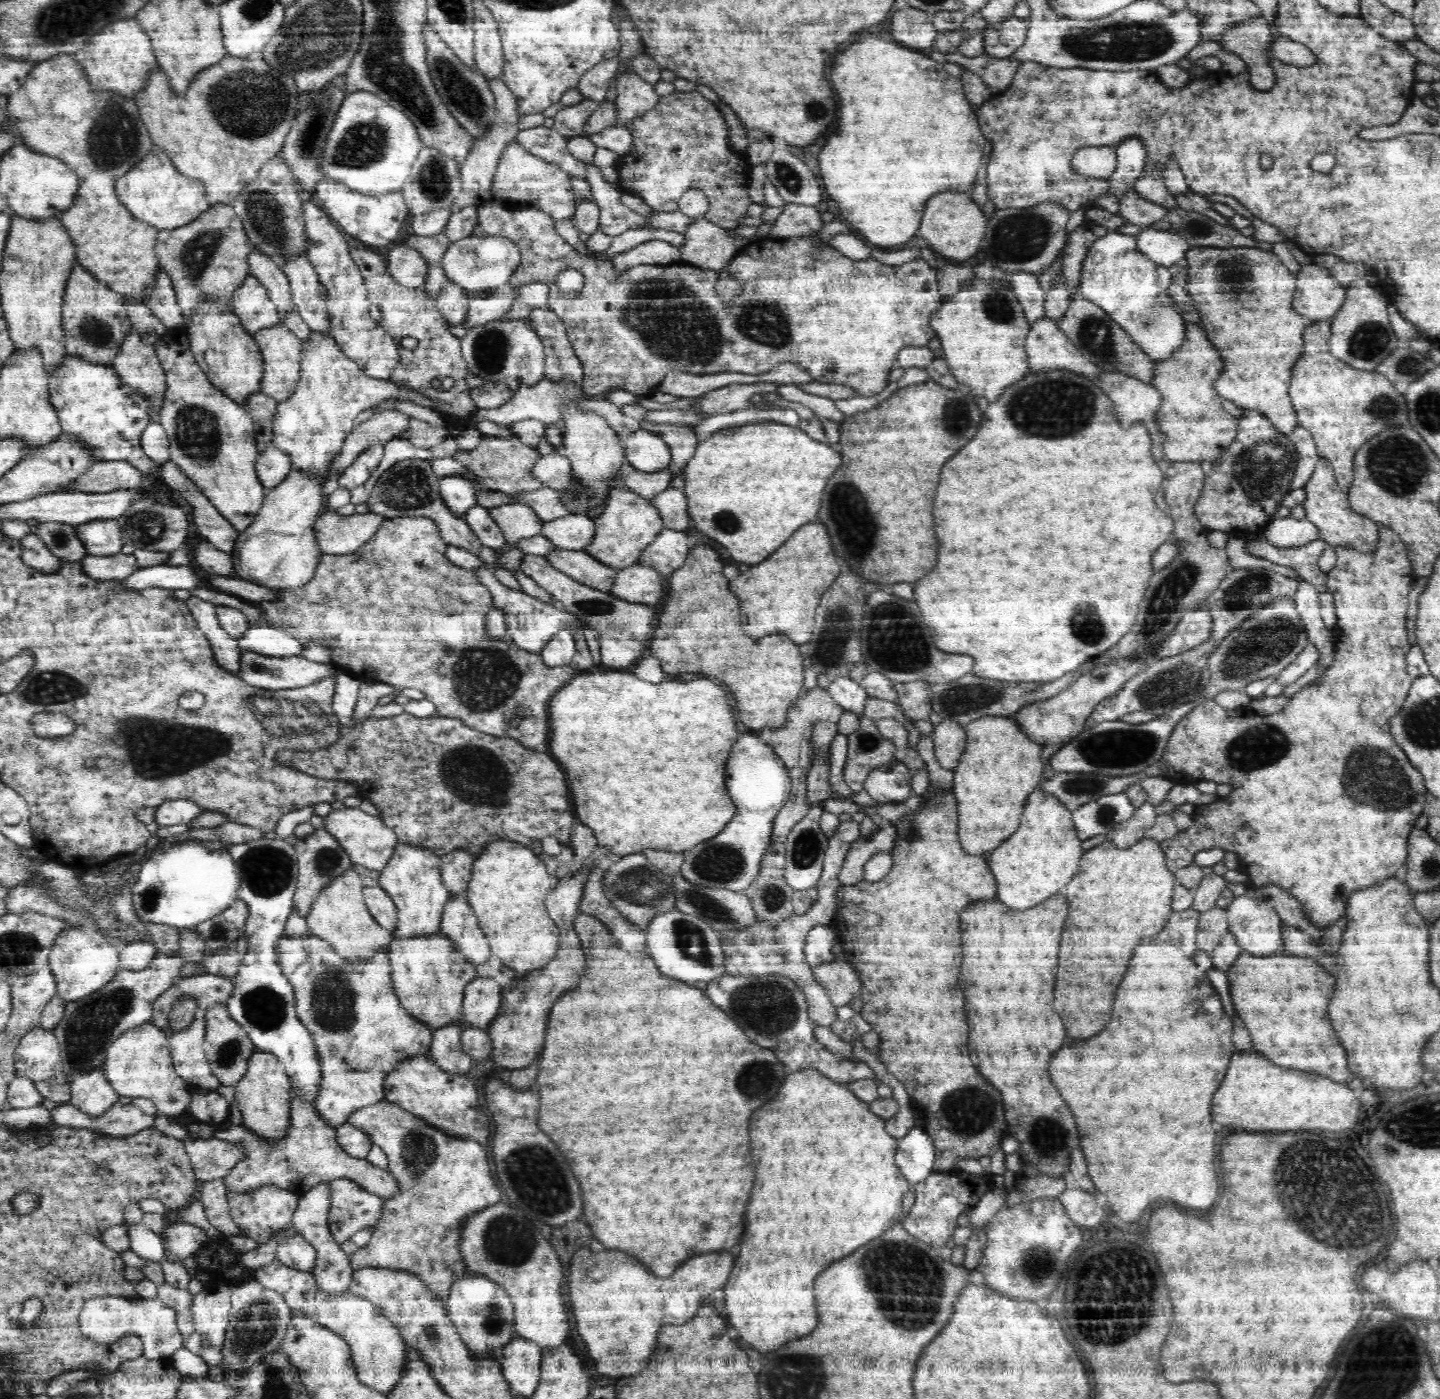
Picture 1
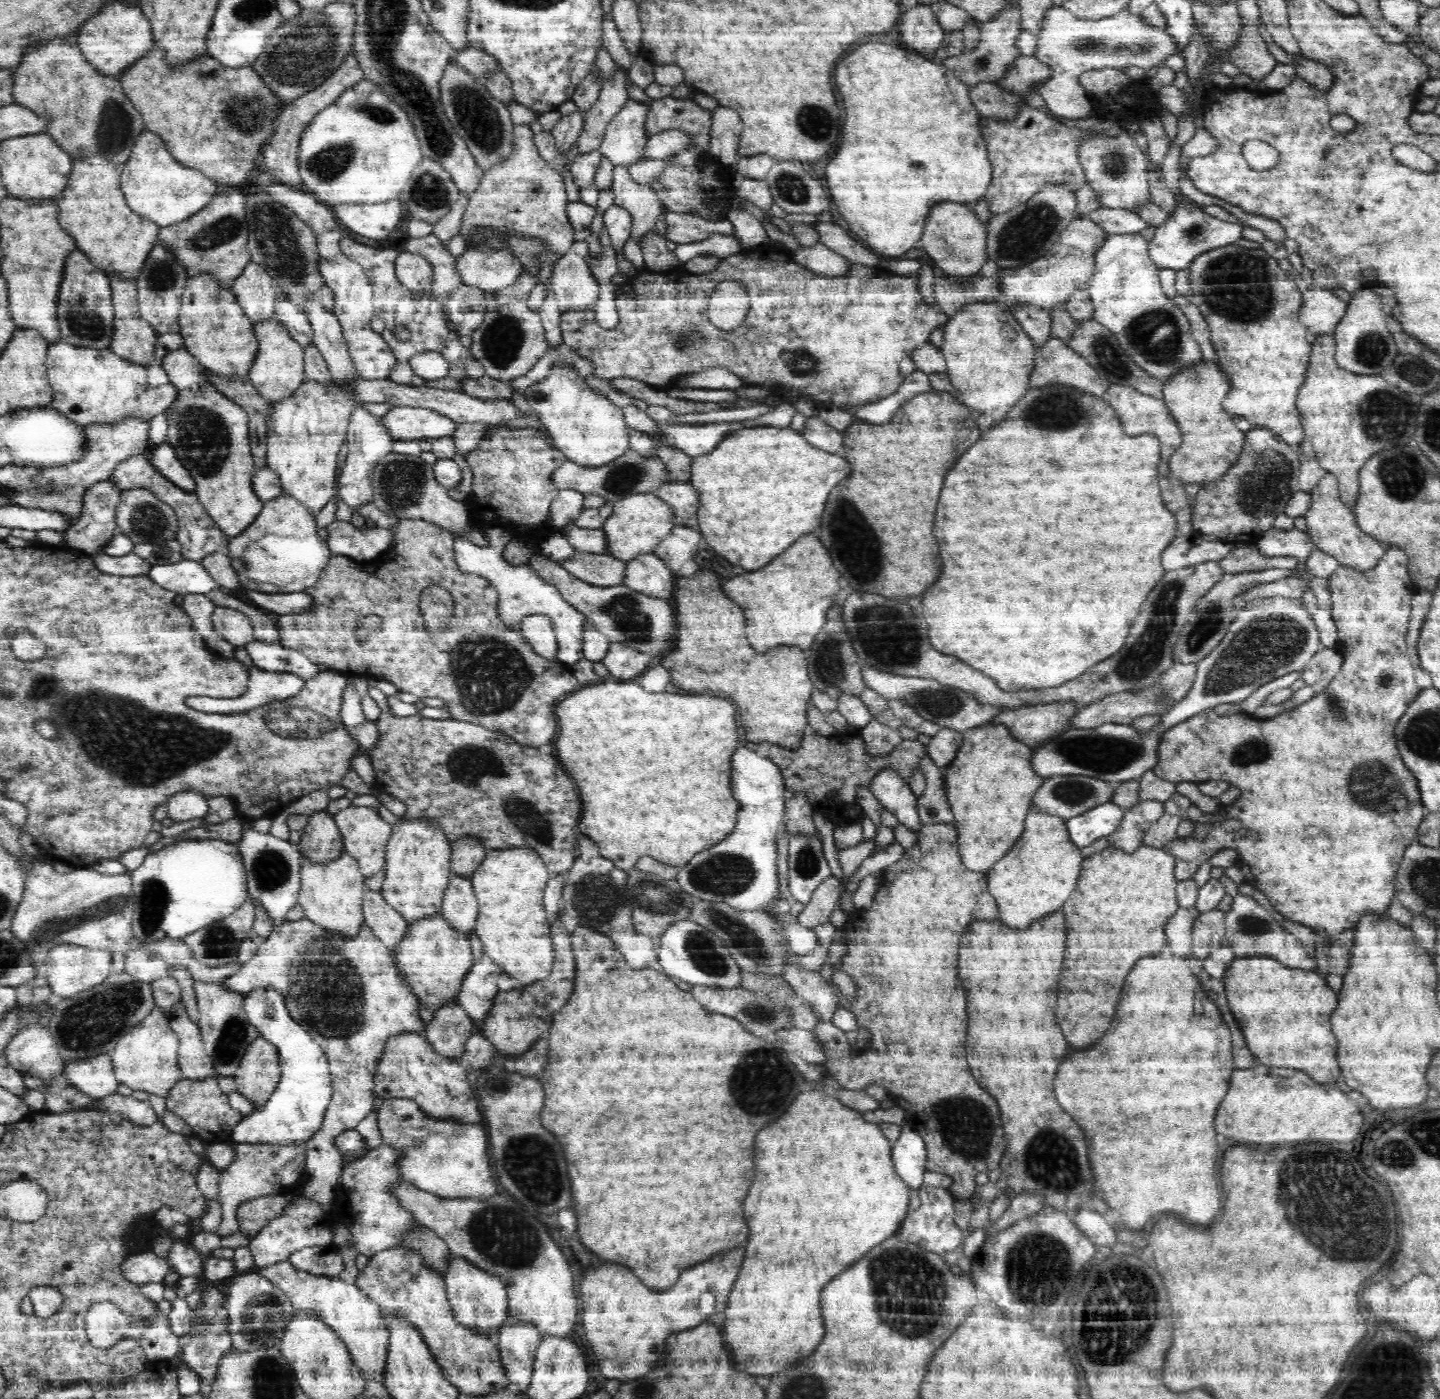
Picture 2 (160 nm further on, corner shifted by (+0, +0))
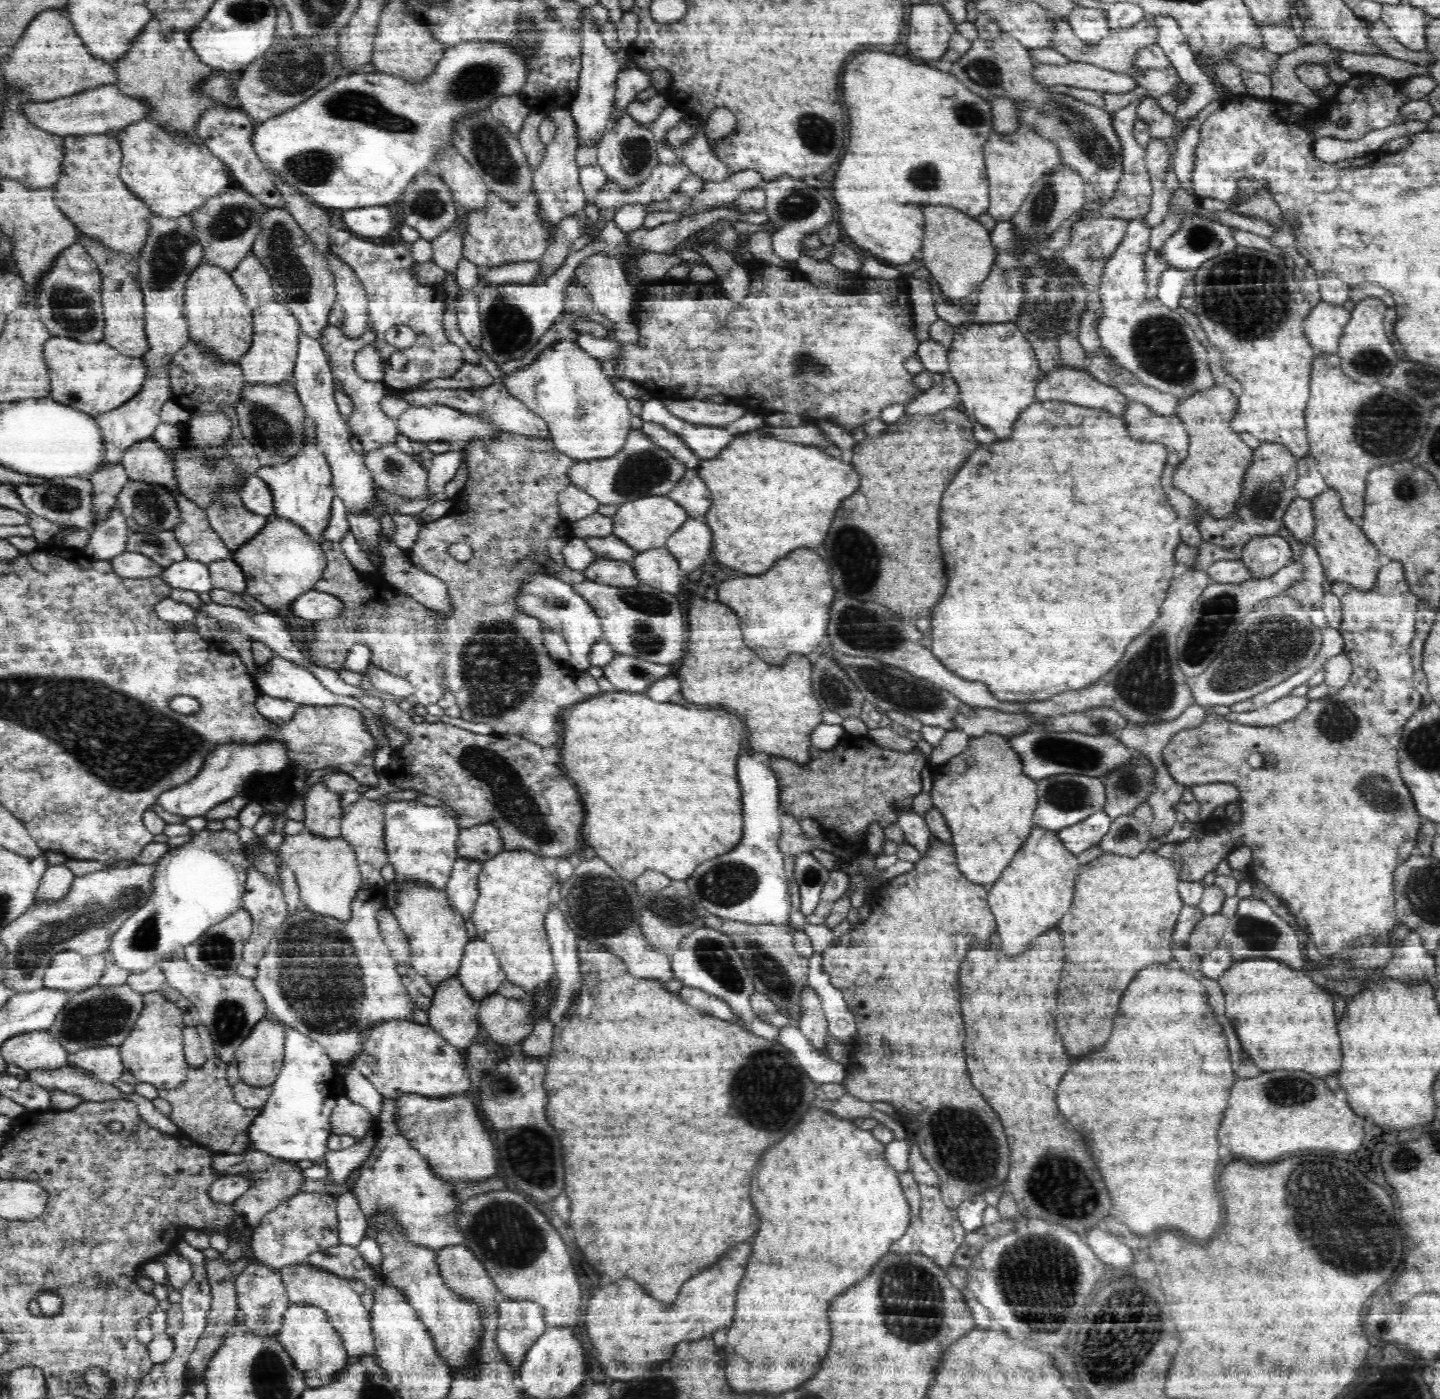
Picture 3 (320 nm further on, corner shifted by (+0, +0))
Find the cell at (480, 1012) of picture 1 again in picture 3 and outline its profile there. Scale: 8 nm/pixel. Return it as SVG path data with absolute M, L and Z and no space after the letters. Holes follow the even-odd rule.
M476 936L465 946L456 978L470 998L481 1001L497 992L505 975L490 944Z

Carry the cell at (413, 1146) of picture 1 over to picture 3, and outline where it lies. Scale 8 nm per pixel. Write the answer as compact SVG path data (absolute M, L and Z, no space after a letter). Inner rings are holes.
M406 1094L396 1099L396 1127L403 1139L410 1140L410 1146L426 1159L432 1175L446 1184L467 1184L480 1186L496 1176L496 1152L490 1134L484 1128L484 1122L478 1116L473 1099L466 1096L450 1096L450 1098L423 1098L421 1095Z

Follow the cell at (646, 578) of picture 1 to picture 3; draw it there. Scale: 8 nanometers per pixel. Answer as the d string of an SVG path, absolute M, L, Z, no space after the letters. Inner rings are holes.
M666 546L640 551L631 564L639 583L670 595L677 595L683 574Z

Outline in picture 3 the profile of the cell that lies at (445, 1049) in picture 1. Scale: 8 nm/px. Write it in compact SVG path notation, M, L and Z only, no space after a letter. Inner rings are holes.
M450 978L436 986L428 1010L428 1025L447 1045L466 1049L474 1042L481 1024L474 999L463 990L458 978Z

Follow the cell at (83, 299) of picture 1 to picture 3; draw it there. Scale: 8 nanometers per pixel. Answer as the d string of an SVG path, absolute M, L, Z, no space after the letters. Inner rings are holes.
M76 242L57 256L52 270L44 276L36 304L38 308L34 310L50 334L81 343L100 343L104 340L105 332L102 293L103 282L97 264L85 249L85 245Z

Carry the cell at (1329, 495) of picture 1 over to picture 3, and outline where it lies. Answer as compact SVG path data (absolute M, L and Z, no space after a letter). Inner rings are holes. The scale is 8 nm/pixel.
M1324 489L1311 501L1314 515L1312 545L1320 557L1326 581L1331 586L1334 582L1349 582L1360 590L1372 590L1379 570L1384 566L1381 552L1368 540L1362 528L1351 517L1346 516L1337 489Z

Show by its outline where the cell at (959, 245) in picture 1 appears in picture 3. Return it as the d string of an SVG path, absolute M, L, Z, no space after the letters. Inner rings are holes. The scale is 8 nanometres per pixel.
M940 205L926 212L923 236L922 254L919 256L940 287L941 295L952 302L973 299L995 264L996 248L991 243L991 231L980 225L978 219L962 213L961 209Z

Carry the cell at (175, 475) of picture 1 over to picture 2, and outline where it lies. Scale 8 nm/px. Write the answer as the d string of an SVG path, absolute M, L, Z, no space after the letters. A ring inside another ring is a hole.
M166 440L157 444L149 452L150 462L156 467L163 478L182 488L187 494L196 493L196 481L176 457L170 443Z

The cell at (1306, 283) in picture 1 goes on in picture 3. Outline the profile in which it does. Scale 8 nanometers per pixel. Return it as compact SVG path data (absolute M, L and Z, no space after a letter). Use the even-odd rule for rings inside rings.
M1322 301L1313 305L1302 324L1304 334L1316 354L1322 353L1324 349L1337 354L1340 337L1350 316L1351 312L1343 305L1326 304Z

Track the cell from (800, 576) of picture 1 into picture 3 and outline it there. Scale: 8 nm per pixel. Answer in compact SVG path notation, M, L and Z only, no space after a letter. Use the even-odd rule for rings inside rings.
M798 548L786 558L778 560L764 576L740 576L720 584L718 600L730 604L742 620L742 634L750 650L771 664L782 664L790 652L808 655L816 650L826 634L830 608L837 599L824 560L808 548ZM828 592L828 594L826 594ZM810 596L830 598L810 598ZM748 628L748 630L746 630ZM760 628L760 630L756 630Z

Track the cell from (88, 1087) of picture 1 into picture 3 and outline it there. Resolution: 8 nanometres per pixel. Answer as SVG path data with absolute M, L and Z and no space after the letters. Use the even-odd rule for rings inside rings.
M119 1046L86 1048L86 1051L70 1055L68 1058L72 1068L78 1068L96 1082L114 1084L125 1072Z

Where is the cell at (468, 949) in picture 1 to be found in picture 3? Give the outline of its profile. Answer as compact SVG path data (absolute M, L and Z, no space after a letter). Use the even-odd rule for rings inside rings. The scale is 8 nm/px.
M460 859L454 863L450 880L446 886L446 898L451 908L466 920L471 918L477 901L478 876L482 870L482 862Z

